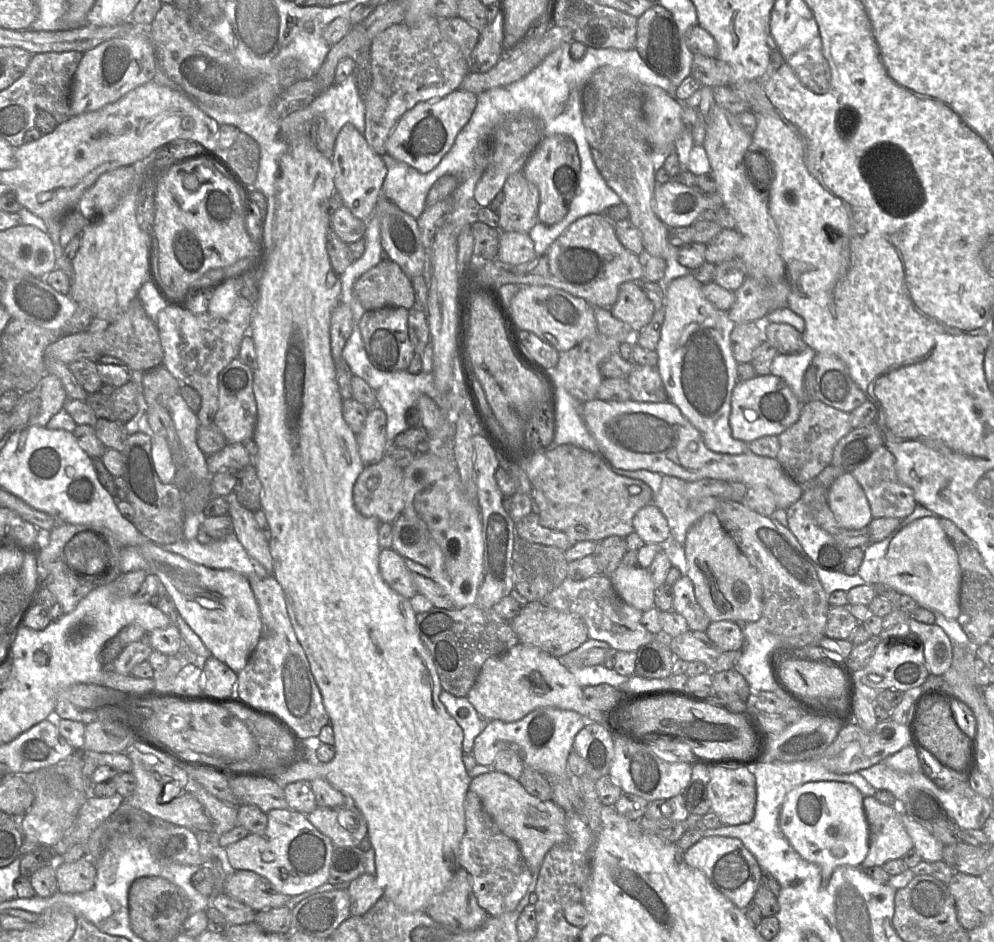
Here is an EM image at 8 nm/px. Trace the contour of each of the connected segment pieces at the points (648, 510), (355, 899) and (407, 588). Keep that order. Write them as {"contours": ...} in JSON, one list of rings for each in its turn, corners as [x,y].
{"contours":[[[[653,502],[635,514],[633,526],[634,531],[647,544],[663,544],[670,536],[667,519]]],[[[364,873],[348,885],[350,897],[350,916],[363,916],[383,897],[383,891],[376,877]]],[[[392,548],[381,549],[379,569],[384,581],[401,596],[410,599],[418,594],[404,558]]]]}

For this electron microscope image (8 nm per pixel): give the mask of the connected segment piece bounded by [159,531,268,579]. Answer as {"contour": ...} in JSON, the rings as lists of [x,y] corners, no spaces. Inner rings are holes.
{"contour":[[[234,531],[209,544],[202,544],[197,539],[181,539],[173,544],[159,546],[193,563],[212,569],[233,570],[247,579],[268,576],[264,567],[248,555]]]}

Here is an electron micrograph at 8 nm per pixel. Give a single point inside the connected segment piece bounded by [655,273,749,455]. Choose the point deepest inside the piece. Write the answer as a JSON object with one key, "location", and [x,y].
{"location":[696,364]}

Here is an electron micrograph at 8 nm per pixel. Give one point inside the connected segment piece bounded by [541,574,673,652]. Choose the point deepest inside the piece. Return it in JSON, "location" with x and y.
{"location":[608,618]}

